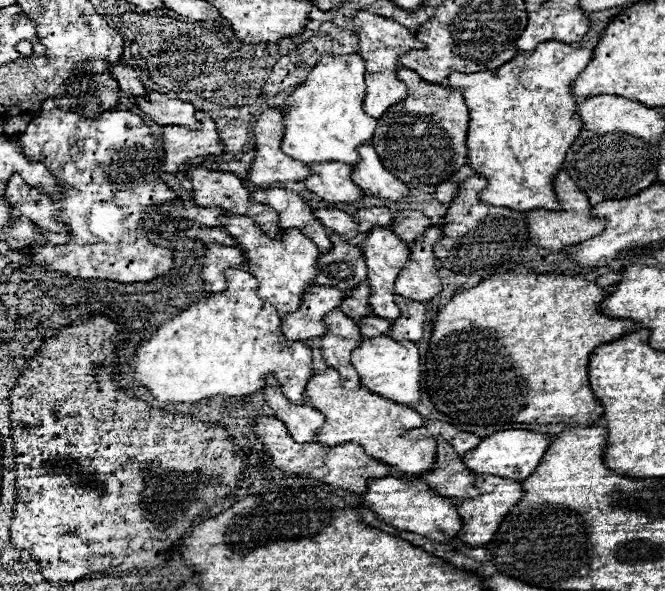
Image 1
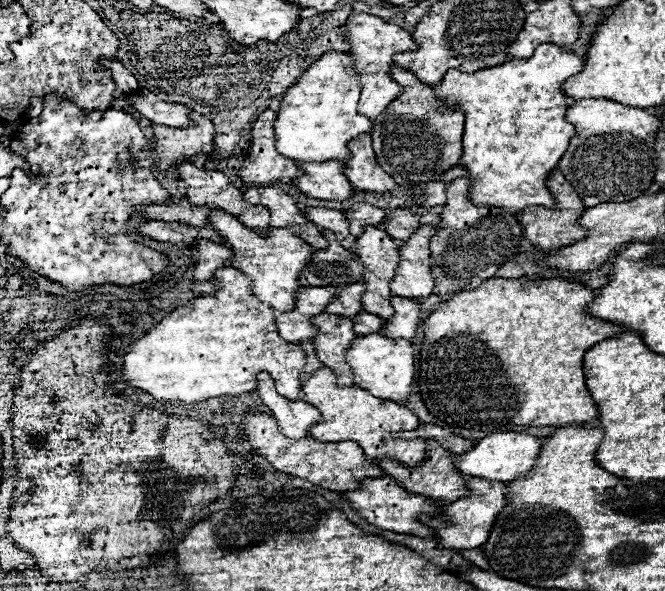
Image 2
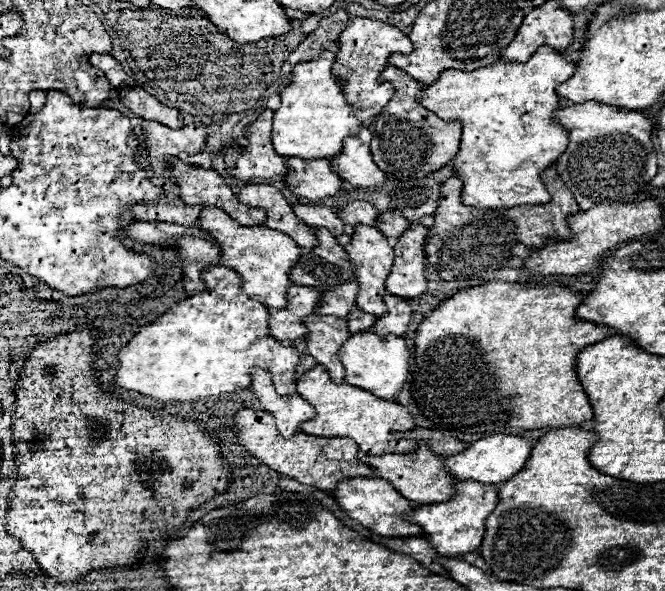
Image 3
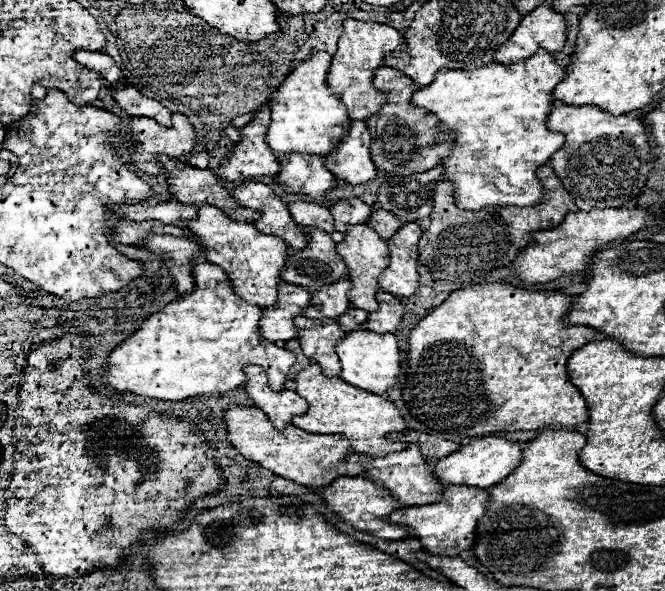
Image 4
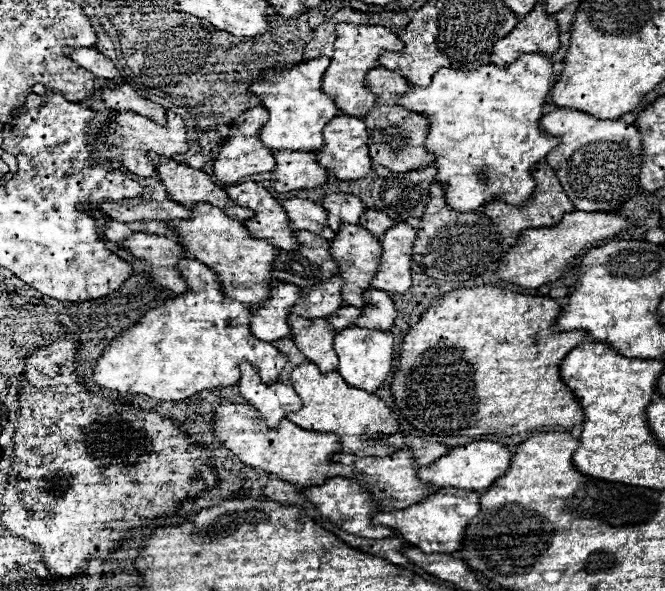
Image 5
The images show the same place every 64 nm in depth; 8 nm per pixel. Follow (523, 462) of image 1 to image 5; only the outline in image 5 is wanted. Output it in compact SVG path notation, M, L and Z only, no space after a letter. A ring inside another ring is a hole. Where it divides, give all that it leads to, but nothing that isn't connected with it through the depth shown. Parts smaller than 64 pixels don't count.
M478 440L466 446L452 448L446 456L436 460L434 464L422 466L418 470L418 476L420 480L426 480L428 486L436 486L436 488L460 488L468 492L484 492L486 488L492 486L496 478L500 478L508 470L510 458L512 458L512 452L508 446L490 442L490 440Z

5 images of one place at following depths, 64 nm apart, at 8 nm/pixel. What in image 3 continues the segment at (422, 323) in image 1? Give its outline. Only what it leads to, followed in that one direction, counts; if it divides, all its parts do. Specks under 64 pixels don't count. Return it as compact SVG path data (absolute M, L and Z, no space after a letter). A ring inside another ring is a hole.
M392 294L384 296L384 304L386 304L388 312L384 316L376 318L372 332L380 334L380 336L386 336L386 334L404 336L406 328L410 324L410 318L412 318L410 304L404 298L398 298L398 296L392 296Z

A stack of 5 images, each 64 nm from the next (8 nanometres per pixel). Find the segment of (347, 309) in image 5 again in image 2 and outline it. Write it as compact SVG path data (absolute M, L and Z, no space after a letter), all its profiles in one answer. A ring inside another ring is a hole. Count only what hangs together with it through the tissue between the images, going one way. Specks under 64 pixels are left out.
M362 312L362 316L356 316L356 320L352 320L354 324L354 332L358 336L366 336L366 334L372 334L372 332L378 332L384 324L382 318L374 316L374 314L368 314L368 312Z

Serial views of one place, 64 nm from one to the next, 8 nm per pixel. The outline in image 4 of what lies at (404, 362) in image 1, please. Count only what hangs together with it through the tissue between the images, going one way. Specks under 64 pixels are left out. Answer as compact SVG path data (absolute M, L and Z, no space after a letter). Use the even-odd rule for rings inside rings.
M368 330L346 332L346 336L336 344L336 354L340 356L342 364L342 378L356 388L384 396L386 390L398 384L398 376L402 372L402 354L398 350L398 340L394 334L380 336Z

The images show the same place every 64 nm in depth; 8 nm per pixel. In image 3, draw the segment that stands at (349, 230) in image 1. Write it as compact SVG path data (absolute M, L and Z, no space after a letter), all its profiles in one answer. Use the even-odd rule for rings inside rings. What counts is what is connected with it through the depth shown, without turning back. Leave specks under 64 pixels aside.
M294 204L292 208L294 208L296 216L304 224L308 224L312 228L326 228L334 236L344 234L344 224L342 224L342 220L336 216L336 212L332 208L326 208L326 206L308 206L308 204Z

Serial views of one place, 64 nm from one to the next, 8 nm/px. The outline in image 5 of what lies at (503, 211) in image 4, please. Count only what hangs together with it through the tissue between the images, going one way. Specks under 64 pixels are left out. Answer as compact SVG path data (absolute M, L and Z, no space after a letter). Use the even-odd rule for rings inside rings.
M538 162L534 168L532 168L532 178L536 182L536 188L534 188L534 194L528 198L526 204L520 204L520 206L512 206L500 198L494 198L490 200L488 204L482 206L482 214L488 216L488 220L492 220L492 224L496 224L496 232L500 232L500 240L504 244L510 244L514 246L520 232L528 230L528 228L550 228L550 226L556 226L562 216L566 212L574 212L574 204L568 200L568 196L564 194L556 174L550 170L548 164L544 162Z

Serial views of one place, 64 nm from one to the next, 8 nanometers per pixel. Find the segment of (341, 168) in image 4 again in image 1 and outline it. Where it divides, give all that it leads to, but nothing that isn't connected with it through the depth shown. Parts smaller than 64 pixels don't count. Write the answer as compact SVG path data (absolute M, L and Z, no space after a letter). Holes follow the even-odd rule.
M362 144L358 148L358 164L352 166L352 180L366 192L388 200L402 200L408 196L408 188L396 180L378 160L372 144Z

